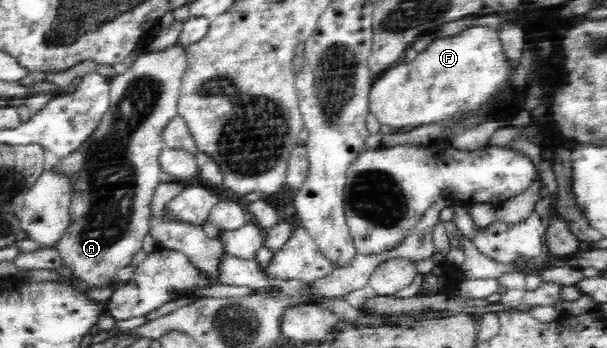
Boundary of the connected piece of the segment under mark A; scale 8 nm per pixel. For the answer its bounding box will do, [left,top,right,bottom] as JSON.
[53,44,187,287]

